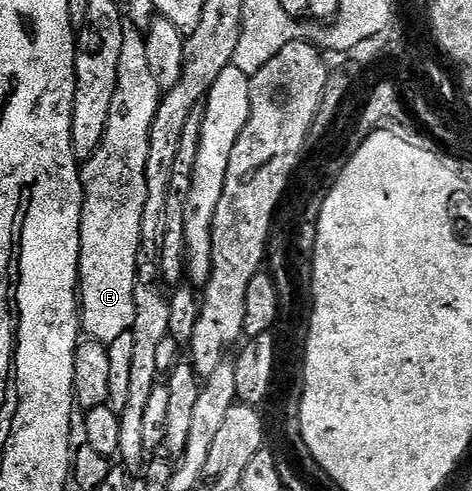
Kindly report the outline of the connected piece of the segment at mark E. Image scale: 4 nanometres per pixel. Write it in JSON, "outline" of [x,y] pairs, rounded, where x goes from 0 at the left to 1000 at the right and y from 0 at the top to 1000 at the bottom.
{"outline":[[[280,51],[261,59],[261,108],[252,116],[252,165],[244,206],[235,206],[235,238],[218,271],[210,303],[172,340],[172,375],[180,387],[172,436],[172,548],[167,554],[167,666],[186,688],[233,701],[244,686],[280,674],[286,654],[286,564],[290,517],[299,505],[299,460],[311,409],[311,312],[316,265],[341,212],[345,183],[322,155],[311,128],[307,73]]]}

